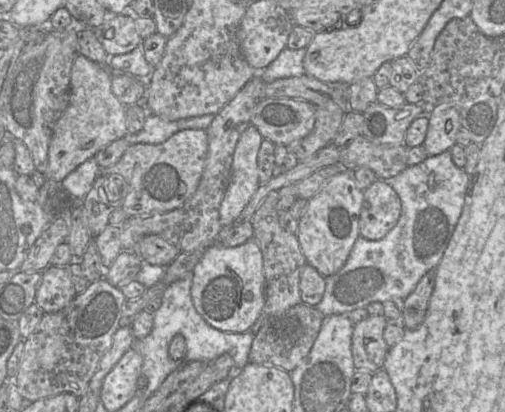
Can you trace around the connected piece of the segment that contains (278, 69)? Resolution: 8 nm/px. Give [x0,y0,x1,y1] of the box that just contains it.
[257,47,307,83]

